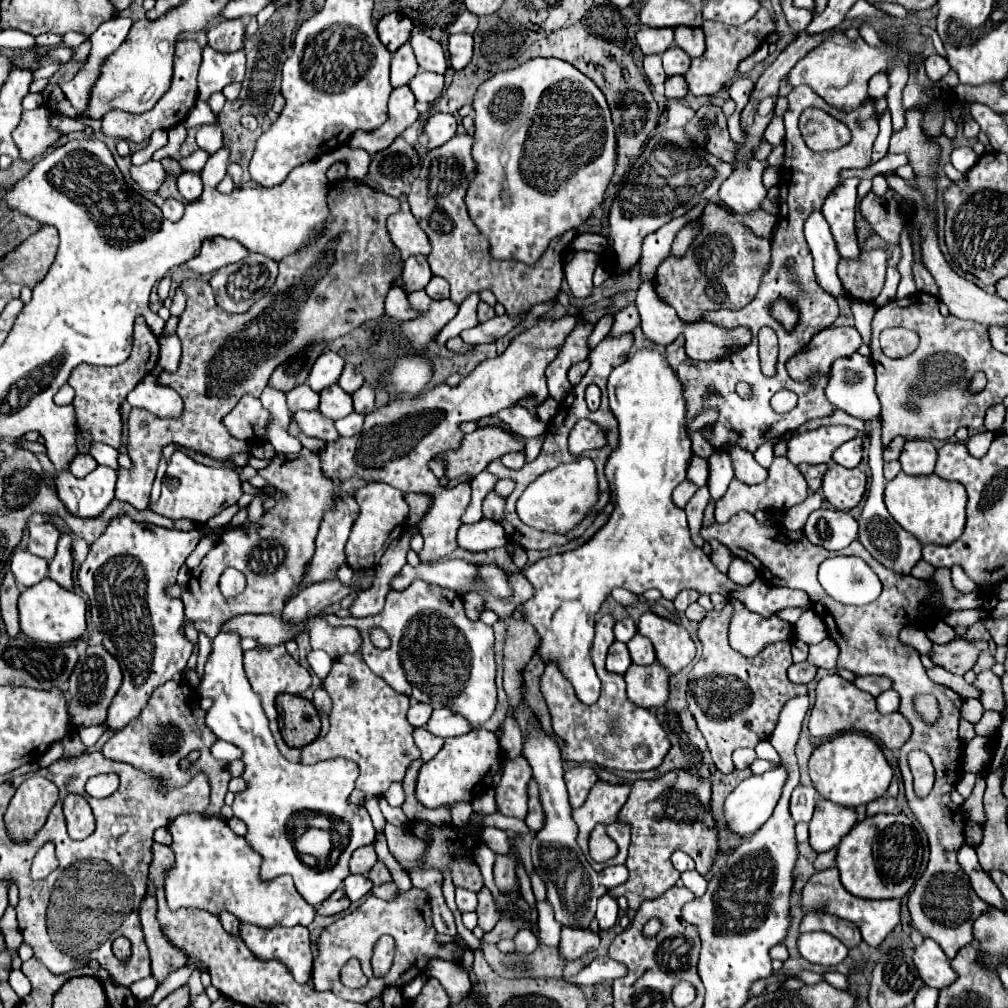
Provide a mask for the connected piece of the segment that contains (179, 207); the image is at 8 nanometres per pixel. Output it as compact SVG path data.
M165 200L161 212L163 212L163 216L165 216L167 220L177 222L177 220L181 220L181 216L183 216L183 212L185 212L185 204L179 202L179 200Z

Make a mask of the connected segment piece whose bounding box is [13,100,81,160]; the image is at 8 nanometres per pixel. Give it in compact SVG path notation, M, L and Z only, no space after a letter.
M63 100L57 106L43 104L35 110L23 110L19 126L13 130L13 140L21 148L21 160L31 160L39 154L43 154L49 146L57 142L61 136L57 130L49 128L49 116L53 114L67 114L71 118L79 118L81 114L69 104L69 100Z

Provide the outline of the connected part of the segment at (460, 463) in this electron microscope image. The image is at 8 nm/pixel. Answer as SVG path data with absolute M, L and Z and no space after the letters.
M485 426L477 428L471 434L465 434L459 448L453 452L443 452L441 458L445 460L445 476L455 480L463 474L479 474L491 460L501 458L507 452L523 450L525 442L513 438L499 426Z

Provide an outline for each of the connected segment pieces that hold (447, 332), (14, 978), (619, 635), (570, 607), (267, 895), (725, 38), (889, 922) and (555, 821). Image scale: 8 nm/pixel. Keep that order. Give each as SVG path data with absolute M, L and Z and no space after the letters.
M471 294L469 300L465 300L465 304L459 306L457 316L443 328L443 332L436 338L439 346L445 346L445 342L451 336L461 334L463 330L473 328L477 325L477 304L479 304L479 294Z
M11 970L9 984L11 984L11 988L17 992L17 996L19 996L21 1000L31 992L31 984L29 984L27 976L25 976L21 970Z
M631 618L619 620L619 622L615 624L615 638L617 638L619 642L629 642L635 634L637 634L637 626L635 626L635 622L633 622Z
M639 350L625 364L617 366L609 374L607 390L609 390L611 412L619 422L619 444L605 462L605 476L613 486L611 488L613 512L607 518L607 522L585 544L577 546L571 552L539 558L535 564L525 566L521 570L523 576L529 578L529 582L535 588L535 596L523 604L523 620L535 628L541 640L535 654L545 664L559 666L561 674L571 682L577 698L583 704L593 704L601 692L601 680L591 660L591 646L595 636L595 616L613 588L629 586L633 588L635 594L643 594L649 588L657 588L667 600L673 600L683 588L693 588L701 594L719 592L727 598L741 600L749 610L759 612L763 616L771 616L773 612L779 612L787 606L807 606L807 608L811 606L811 600L805 592L771 586L765 584L765 580L761 578L757 578L749 586L733 584L725 574L721 574L713 566L711 558L691 540L687 516L681 508L673 504L671 492L679 482L685 480L685 470L693 452L691 452L691 440L685 432L683 386L675 376L673 368L669 366L669 362L665 360L665 356L659 354L657 350Z
M181 814L169 824L169 832L173 836L171 850L175 854L175 864L165 872L165 898L169 910L193 908L215 916L225 910L235 914L241 922L259 928L309 926L313 922L315 908L299 896L293 878L277 876L273 880L261 880L257 866L261 864L261 856L253 852L243 836L231 832L219 814Z
M759 8L759 12L747 24L743 24L741 28L725 28L719 22L705 20L703 22L703 32L705 32L707 50L703 52L703 56L691 60L691 68L687 70L685 80L689 84L691 94L695 94L695 96L713 96L715 92L719 92L721 84L729 82L735 76L735 68L737 68L739 60L753 54L759 48L759 44L775 32L775 20L771 18L767 8Z
M827 868L823 872L815 872L807 880L807 884L805 884L803 892L801 892L799 904L801 904L801 908L805 912L825 912L825 914L833 914L837 918L853 922L861 930L863 940L869 946L875 946L875 948L885 940L885 936L899 922L899 900L865 900L865 898L855 898L839 882L839 870L837 868Z
M531 730L523 742L523 756L533 768L533 778L539 784L539 800L545 812L543 828L537 830L531 844L533 866L547 886L547 902L555 910L555 920L559 920L559 924L567 928L589 928L591 920L595 918L595 906L599 900L595 894L599 884L593 880L597 880L599 874L591 868L577 844L579 828L571 814L573 808L569 804L567 786L563 778L565 772L561 766L561 750L553 736Z

